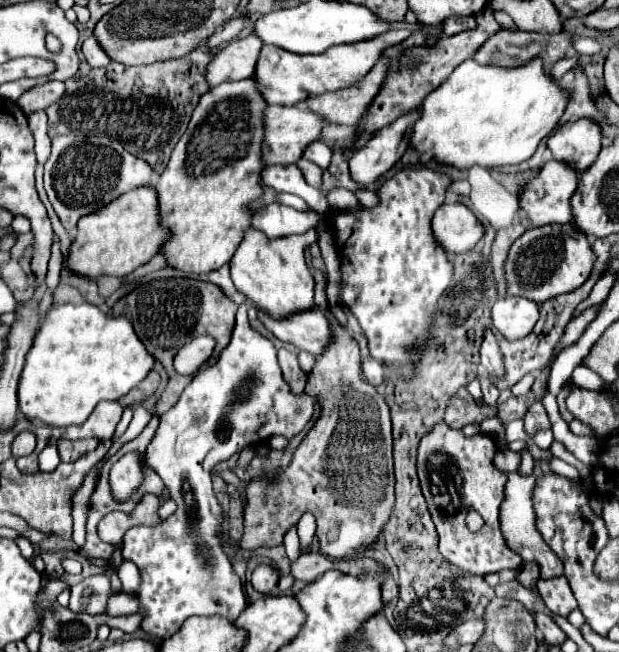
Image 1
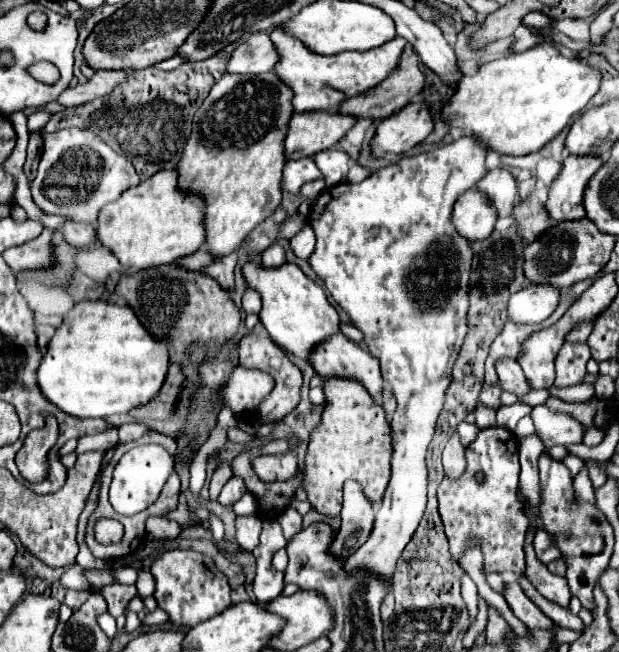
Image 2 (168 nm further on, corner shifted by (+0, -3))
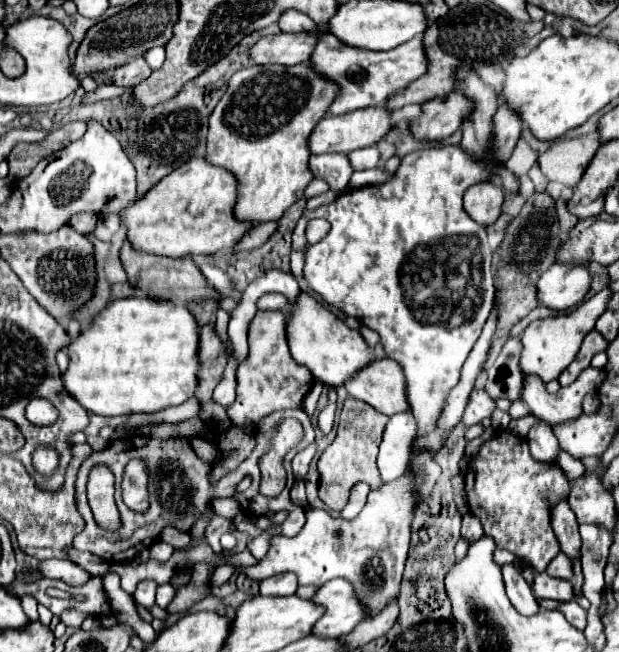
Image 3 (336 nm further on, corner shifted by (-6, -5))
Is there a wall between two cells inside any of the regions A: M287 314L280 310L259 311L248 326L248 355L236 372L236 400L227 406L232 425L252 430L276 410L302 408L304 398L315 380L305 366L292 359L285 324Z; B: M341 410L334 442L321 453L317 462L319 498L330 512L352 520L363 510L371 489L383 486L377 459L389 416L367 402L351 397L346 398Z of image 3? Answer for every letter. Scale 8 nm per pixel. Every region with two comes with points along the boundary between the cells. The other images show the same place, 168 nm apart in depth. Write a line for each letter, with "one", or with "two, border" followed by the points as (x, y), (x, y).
A: one
B: two, border (372, 487), (368, 482), (356, 483), (348, 492), (345, 506), (337, 513)

